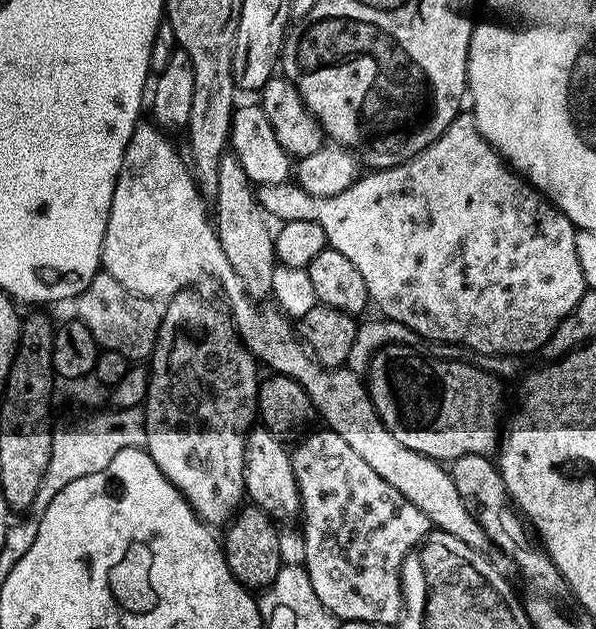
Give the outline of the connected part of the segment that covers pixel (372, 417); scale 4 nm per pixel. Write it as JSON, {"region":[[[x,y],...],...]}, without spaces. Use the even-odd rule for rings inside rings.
{"region":[[[139,123],[134,128],[132,139],[124,151],[102,244],[101,268],[104,272],[112,275],[112,279],[117,279],[122,286],[128,287],[128,291],[151,299],[174,297],[177,293],[189,290],[190,284],[201,277],[211,277],[212,280],[219,281],[226,292],[226,301],[230,304],[228,313],[242,344],[265,368],[267,365],[275,374],[290,377],[296,383],[300,383],[300,387],[304,387],[304,391],[312,399],[317,416],[326,420],[323,421],[325,428],[336,431],[336,435],[340,435],[340,439],[344,439],[344,443],[348,443],[352,451],[358,452],[360,459],[364,459],[364,463],[368,463],[368,467],[372,467],[372,471],[376,471],[380,479],[388,479],[388,483],[392,483],[392,487],[396,487],[400,495],[404,495],[404,499],[416,503],[416,507],[420,507],[420,511],[428,515],[435,530],[456,535],[456,539],[468,543],[468,547],[473,549],[489,550],[491,543],[488,535],[484,535],[480,523],[476,523],[468,507],[464,507],[464,499],[460,499],[460,491],[456,491],[456,483],[452,483],[447,466],[401,445],[386,430],[378,417],[378,412],[374,410],[363,378],[361,381],[350,367],[327,367],[318,364],[317,360],[312,359],[307,346],[296,336],[295,326],[277,308],[265,309],[262,306],[265,304],[249,297],[244,291],[240,279],[228,263],[228,255],[224,255],[224,247],[220,247],[220,239],[214,230],[207,202],[200,192],[198,182],[194,180],[191,166],[184,160],[183,154],[182,157],[178,154],[177,147],[162,134],[165,132],[157,124],[149,124]]]}

